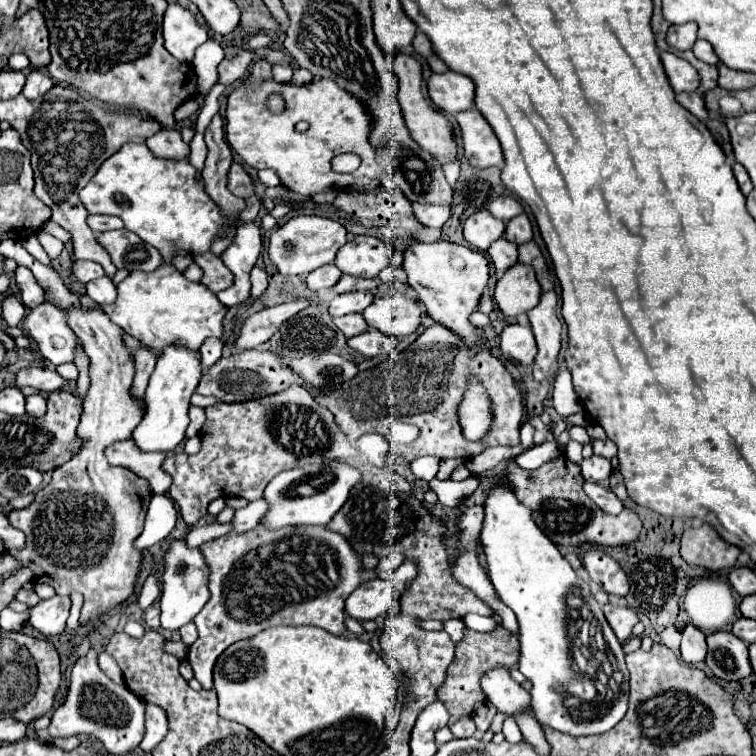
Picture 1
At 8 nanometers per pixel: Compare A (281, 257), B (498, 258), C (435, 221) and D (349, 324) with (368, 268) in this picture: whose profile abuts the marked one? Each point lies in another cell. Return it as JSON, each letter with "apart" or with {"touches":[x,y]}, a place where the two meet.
{"A":{"touches":[338,250]},"B":"apart","C":"apart","D":"apart"}

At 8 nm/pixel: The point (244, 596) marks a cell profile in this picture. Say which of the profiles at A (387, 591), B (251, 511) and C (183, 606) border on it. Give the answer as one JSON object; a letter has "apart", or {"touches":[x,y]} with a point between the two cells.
{"A":{"touches":[351,593]},"B":{"touches":[244,532]},"C":{"touches":[207,583]}}

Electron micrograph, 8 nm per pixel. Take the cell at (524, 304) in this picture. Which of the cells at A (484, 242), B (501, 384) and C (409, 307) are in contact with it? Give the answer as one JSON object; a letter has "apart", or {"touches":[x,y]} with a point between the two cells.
{"A":"apart","B":"apart","C":"apart"}

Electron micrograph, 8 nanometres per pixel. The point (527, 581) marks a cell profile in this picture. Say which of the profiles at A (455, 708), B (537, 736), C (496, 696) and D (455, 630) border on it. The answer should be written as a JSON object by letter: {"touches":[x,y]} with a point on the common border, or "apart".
{"A":{"touches":[518,651]},"B":{"touches":[535,719]},"C":{"touches":[530,700]},"D":"apart"}

